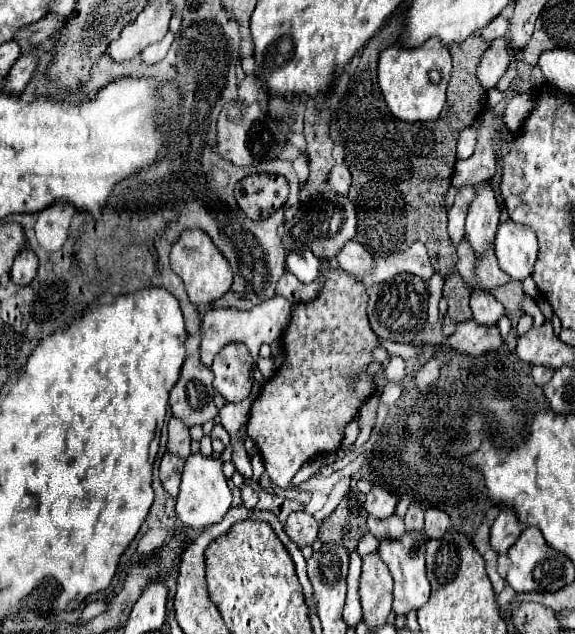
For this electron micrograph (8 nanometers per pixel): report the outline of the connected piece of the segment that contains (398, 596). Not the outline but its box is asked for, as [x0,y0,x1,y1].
[377,530,429,614]

